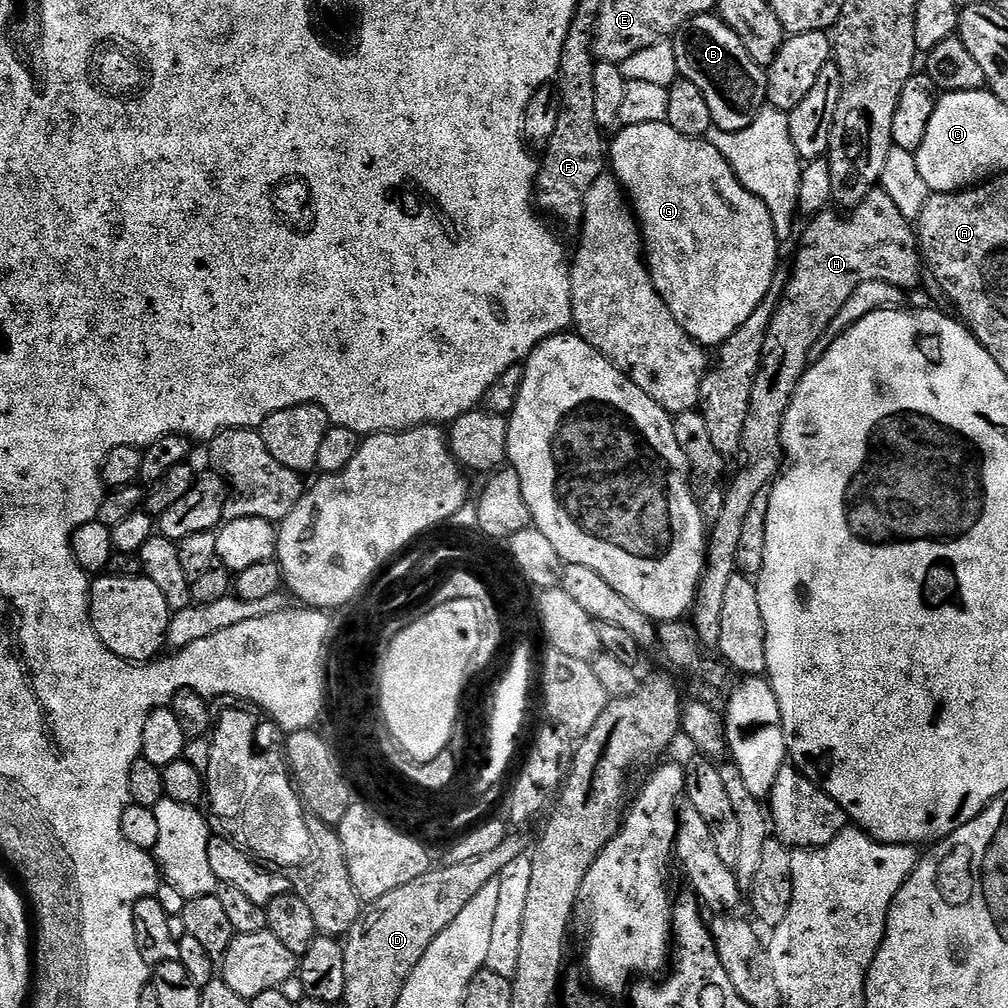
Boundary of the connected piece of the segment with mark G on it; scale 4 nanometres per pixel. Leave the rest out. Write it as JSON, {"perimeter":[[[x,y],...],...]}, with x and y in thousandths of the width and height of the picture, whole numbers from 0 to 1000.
{"perimeter":[[[660,120],[621,124],[614,130],[615,132],[608,139],[606,136],[605,139],[605,171],[614,179],[616,187],[619,188],[622,197],[625,199],[631,221],[635,223],[637,250],[641,255],[643,271],[647,273],[647,279],[653,292],[661,300],[665,312],[669,312],[673,323],[677,323],[677,327],[681,327],[685,336],[699,346],[709,346],[717,341],[728,327],[732,327],[740,319],[740,315],[744,315],[744,312],[748,312],[748,308],[755,299],[763,295],[762,288],[766,284],[766,277],[770,274],[770,257],[774,254],[774,242],[770,239],[772,228],[768,224],[768,216],[764,212],[760,200],[756,200],[756,196],[752,196],[736,185],[736,181],[728,173],[728,169],[720,161],[720,157],[716,157],[714,150],[702,142],[701,138],[673,133],[673,129],[666,127]]]}

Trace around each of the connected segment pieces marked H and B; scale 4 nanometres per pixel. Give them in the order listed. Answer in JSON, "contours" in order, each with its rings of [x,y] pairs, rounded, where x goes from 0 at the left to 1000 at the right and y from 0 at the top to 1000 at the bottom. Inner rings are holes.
{"contours":[[[[866,188],[844,207],[843,212],[818,208],[801,221],[794,234],[790,259],[786,262],[786,275],[778,291],[770,298],[770,310],[756,343],[756,355],[744,391],[744,405],[740,421],[736,423],[734,452],[738,461],[731,466],[726,481],[721,481],[716,510],[712,510],[712,516],[704,521],[700,532],[700,563],[685,608],[688,626],[694,633],[709,632],[715,621],[716,592],[724,573],[732,567],[732,534],[736,534],[740,509],[752,486],[762,484],[775,467],[774,428],[778,422],[778,408],[784,403],[790,380],[798,374],[798,367],[804,360],[804,347],[817,336],[823,319],[853,282],[875,280],[885,286],[900,288],[913,278],[915,255],[910,231],[895,208],[887,204],[883,192]]],[[[713,15],[686,17],[679,34],[680,44],[671,44],[673,69],[678,78],[688,81],[688,85],[696,89],[696,97],[700,97],[700,105],[704,105],[707,124],[721,131],[744,125],[755,107],[762,103],[761,70],[744,58],[740,46],[736,46],[736,38],[732,38]]]]}

